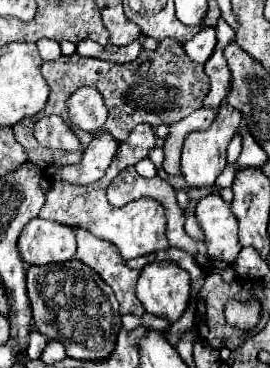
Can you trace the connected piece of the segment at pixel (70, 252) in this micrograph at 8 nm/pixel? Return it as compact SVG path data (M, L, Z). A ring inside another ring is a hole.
M34 218L24 228L18 250L26 264L68 262L76 254L76 228Z

